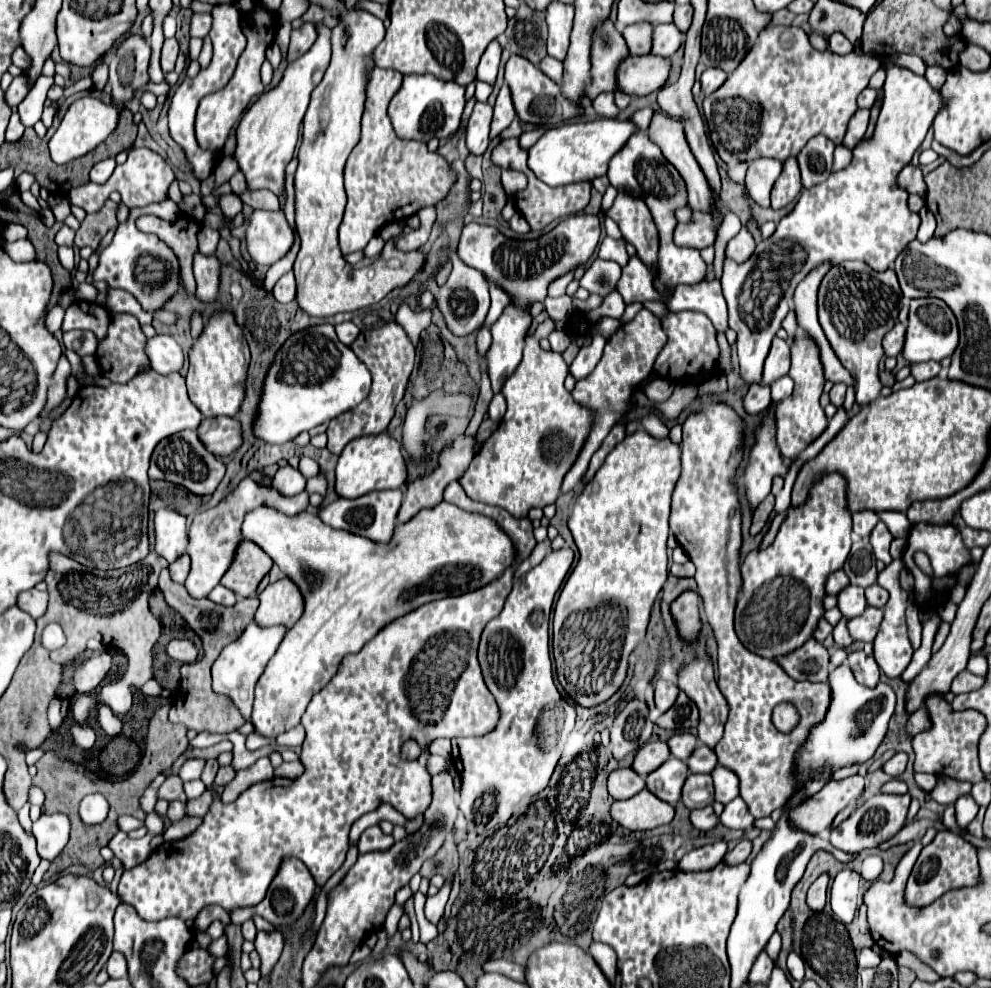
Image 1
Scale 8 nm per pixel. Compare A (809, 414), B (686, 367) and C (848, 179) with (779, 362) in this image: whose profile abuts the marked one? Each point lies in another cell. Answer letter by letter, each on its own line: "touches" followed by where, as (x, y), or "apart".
A: touches (790, 359)
B: apart
C: touches (765, 358)

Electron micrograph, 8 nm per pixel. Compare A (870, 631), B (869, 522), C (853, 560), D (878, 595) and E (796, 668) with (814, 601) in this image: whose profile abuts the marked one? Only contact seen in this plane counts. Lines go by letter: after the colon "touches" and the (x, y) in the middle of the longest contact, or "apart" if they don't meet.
A: apart
B: touches (851, 523)
C: touches (846, 558)
D: apart
E: touches (792, 650)

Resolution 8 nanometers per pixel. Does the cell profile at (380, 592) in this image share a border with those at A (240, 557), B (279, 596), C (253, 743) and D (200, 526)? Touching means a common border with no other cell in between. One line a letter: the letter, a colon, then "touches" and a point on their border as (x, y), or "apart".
A: touches (262, 550)
B: touches (301, 597)
C: touches (262, 735)
D: touches (267, 505)

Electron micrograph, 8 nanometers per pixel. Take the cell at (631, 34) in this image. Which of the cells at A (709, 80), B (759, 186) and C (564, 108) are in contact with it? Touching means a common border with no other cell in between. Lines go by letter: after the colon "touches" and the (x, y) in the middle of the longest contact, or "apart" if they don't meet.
A: apart
B: apart
C: apart

